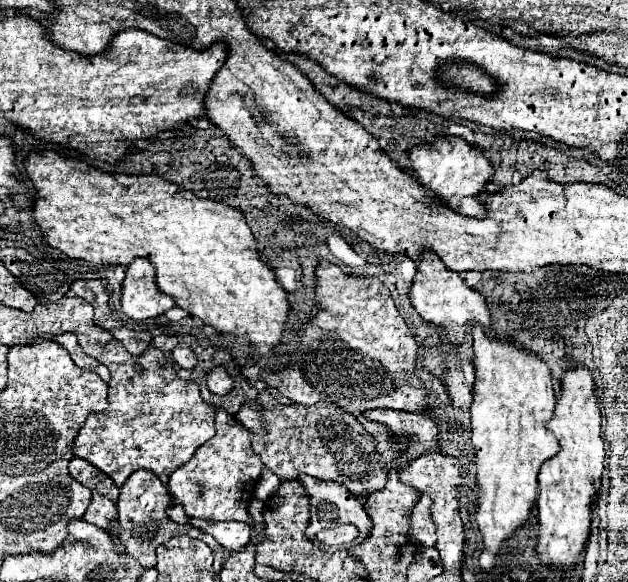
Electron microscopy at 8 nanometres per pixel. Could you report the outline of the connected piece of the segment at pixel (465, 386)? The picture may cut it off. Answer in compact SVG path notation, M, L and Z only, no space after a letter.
M422 251L420 261L418 261L418 269L414 275L414 283L410 285L410 301L414 305L414 309L422 315L422 319L426 321L408 321L408 327L412 331L412 335L418 341L418 375L422 375L422 381L426 381L426 385L430 385L430 389L434 391L434 411L436 411L436 421L438 421L438 429L442 429L442 449L440 453L446 455L472 455L470 449L470 401L472 401L472 383L474 383L474 353L472 353L472 325L490 325L490 311L488 305L484 301L484 297L470 289L464 279L456 273L444 267L444 263L440 261L440 257L436 257L436 253L432 251Z

